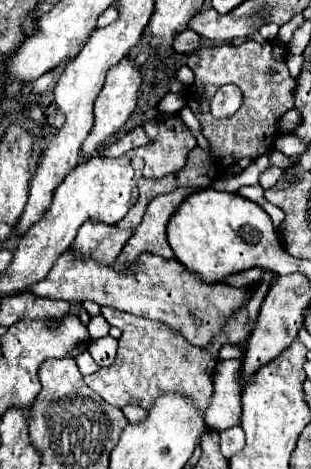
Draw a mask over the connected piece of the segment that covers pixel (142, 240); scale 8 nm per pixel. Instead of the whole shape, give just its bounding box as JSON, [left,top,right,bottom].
[114,187,198,267]

